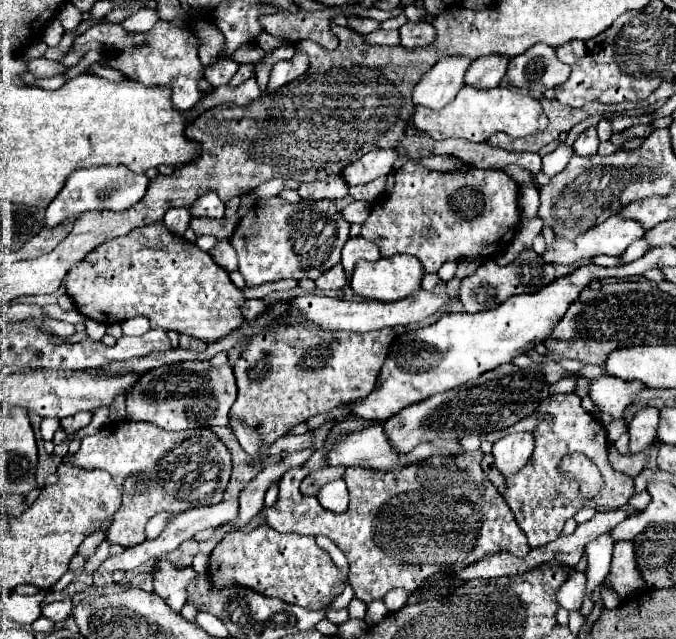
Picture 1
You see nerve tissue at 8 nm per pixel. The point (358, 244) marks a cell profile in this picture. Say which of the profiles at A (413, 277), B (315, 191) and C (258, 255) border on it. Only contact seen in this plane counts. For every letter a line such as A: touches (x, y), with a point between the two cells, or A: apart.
A: touches (357, 262)
B: apart
C: touches (341, 250)

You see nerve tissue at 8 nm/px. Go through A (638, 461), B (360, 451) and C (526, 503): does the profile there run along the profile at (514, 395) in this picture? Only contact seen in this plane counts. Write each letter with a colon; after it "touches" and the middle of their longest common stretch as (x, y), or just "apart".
A: apart
B: touches (389, 442)
C: touches (541, 402)

